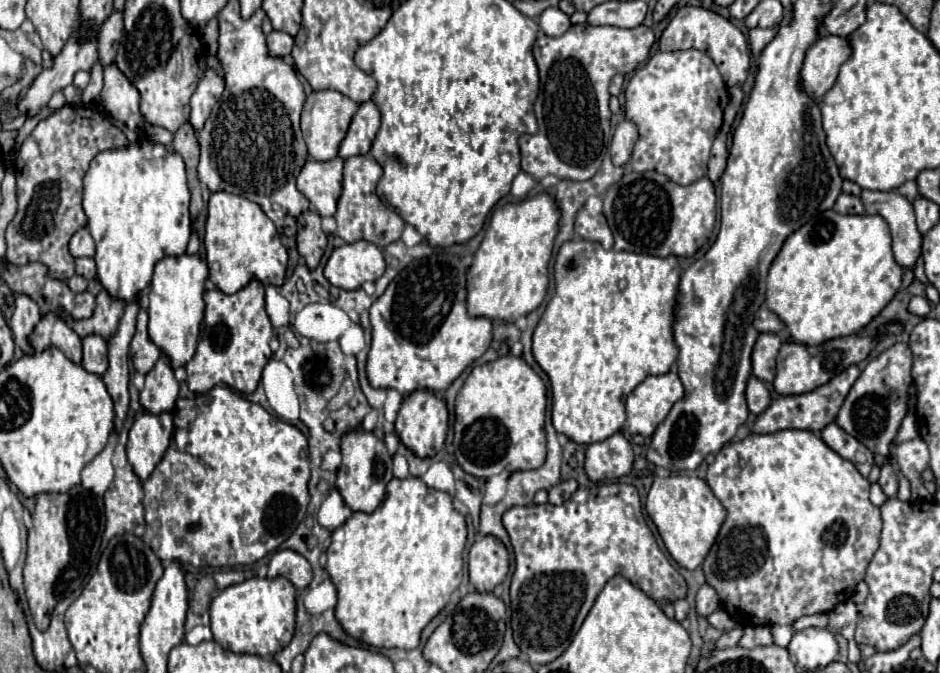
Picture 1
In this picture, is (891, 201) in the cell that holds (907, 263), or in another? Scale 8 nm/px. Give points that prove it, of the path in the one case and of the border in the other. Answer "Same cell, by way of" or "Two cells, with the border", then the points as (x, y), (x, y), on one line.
Same cell, by way of (903, 248)

